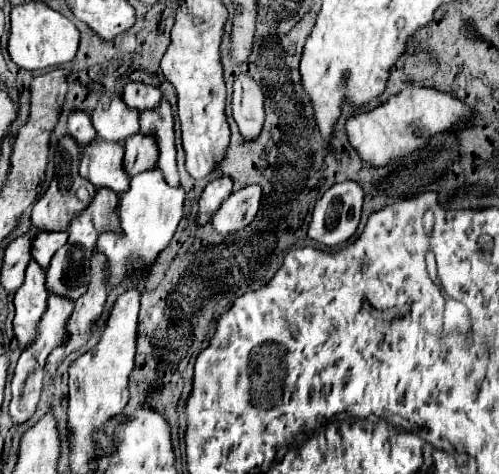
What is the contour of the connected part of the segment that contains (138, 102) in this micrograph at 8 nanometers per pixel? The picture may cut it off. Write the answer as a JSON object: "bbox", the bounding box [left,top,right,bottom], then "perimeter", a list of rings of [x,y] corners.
{"bbox":[123,83,161,113],"perimeter":[[[127,83],[123,89],[123,101],[129,109],[137,109],[139,113],[143,113],[147,109],[157,109],[161,93],[159,89],[143,83]]]}

